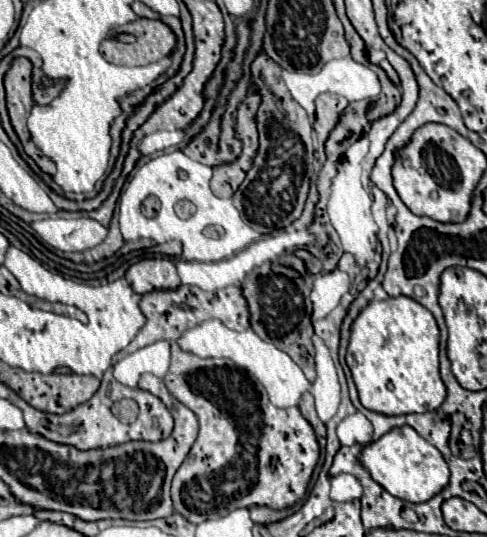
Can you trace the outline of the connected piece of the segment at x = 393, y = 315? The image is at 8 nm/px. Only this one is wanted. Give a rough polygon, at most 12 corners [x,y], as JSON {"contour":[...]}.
{"contour":[[404,295],[370,301],[346,363],[382,415],[446,399],[440,331]]}

